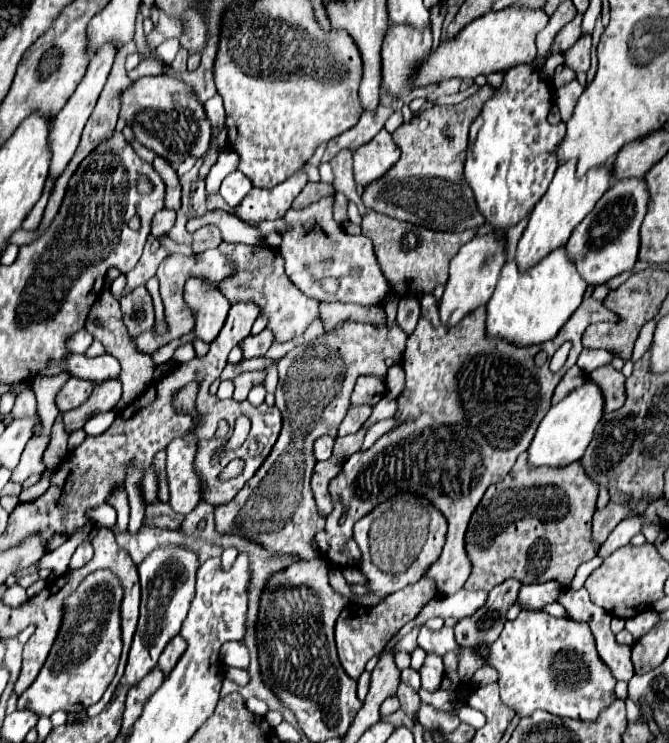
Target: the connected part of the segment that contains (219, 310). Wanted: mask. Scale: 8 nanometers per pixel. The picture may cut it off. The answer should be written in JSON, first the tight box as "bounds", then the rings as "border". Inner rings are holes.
{"bounds":[184,279,230,343],"border":[[[188,279],[184,287],[184,299],[188,299],[188,307],[196,311],[196,335],[204,343],[212,343],[220,329],[224,327],[230,301],[224,299],[220,291],[208,291],[206,283],[198,283],[196,279]]]}

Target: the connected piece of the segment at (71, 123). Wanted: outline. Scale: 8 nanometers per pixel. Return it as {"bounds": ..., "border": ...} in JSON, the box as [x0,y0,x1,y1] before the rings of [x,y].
{"bounds":[50,41,118,179],"border":[[[112,41],[112,43],[102,45],[102,47],[94,53],[94,57],[92,57],[92,61],[90,61],[90,67],[88,67],[88,71],[86,71],[86,75],[84,75],[84,79],[78,83],[76,91],[72,93],[72,97],[68,99],[68,103],[62,107],[62,111],[56,115],[54,125],[52,125],[52,131],[50,131],[50,147],[52,147],[50,179],[58,179],[60,171],[64,171],[66,163],[72,159],[72,155],[74,155],[74,151],[76,151],[76,147],[78,147],[82,129],[84,129],[84,125],[86,125],[86,121],[88,121],[92,109],[96,107],[96,101],[98,101],[98,97],[100,97],[100,93],[102,93],[102,89],[104,89],[104,85],[106,85],[106,79],[108,79],[108,75],[110,75],[110,69],[112,69],[116,51],[118,51],[118,49],[116,49],[116,43]]]}

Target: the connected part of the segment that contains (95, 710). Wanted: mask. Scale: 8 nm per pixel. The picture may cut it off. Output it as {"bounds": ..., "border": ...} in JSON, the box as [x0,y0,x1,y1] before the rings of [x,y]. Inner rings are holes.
{"bounds":[86,679,120,717],"border":[[[114,679],[112,683],[110,683],[110,687],[108,687],[108,693],[104,693],[104,697],[98,701],[98,703],[94,703],[90,709],[86,709],[86,715],[88,717],[94,717],[94,715],[98,715],[106,705],[108,705],[108,701],[112,699],[112,695],[114,695],[114,689],[116,689],[116,685],[118,685],[118,681],[120,679]]]}

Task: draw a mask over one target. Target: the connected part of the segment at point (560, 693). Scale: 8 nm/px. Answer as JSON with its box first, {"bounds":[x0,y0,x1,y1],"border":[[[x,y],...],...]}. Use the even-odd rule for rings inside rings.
{"bounds":[458,611,616,721],"border":[[[520,611],[514,621],[504,625],[502,635],[490,647],[490,657],[478,657],[470,647],[460,651],[458,675],[468,681],[476,669],[492,665],[500,673],[500,697],[520,717],[532,715],[536,709],[558,717],[594,721],[596,715],[616,701],[612,673],[596,655],[592,633],[584,623],[558,619],[546,613]]]}

